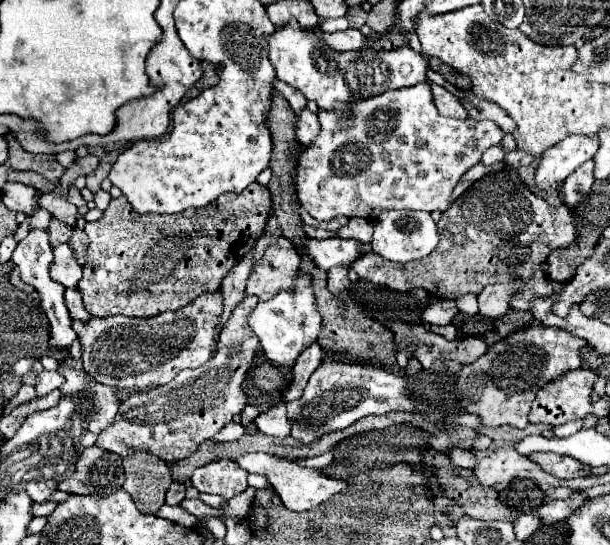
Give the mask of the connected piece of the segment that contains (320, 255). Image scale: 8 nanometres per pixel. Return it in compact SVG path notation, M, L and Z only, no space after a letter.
M307 238L301 248L321 270L329 270L333 266L351 266L361 256L359 252L361 244L343 238L329 238L329 240Z

